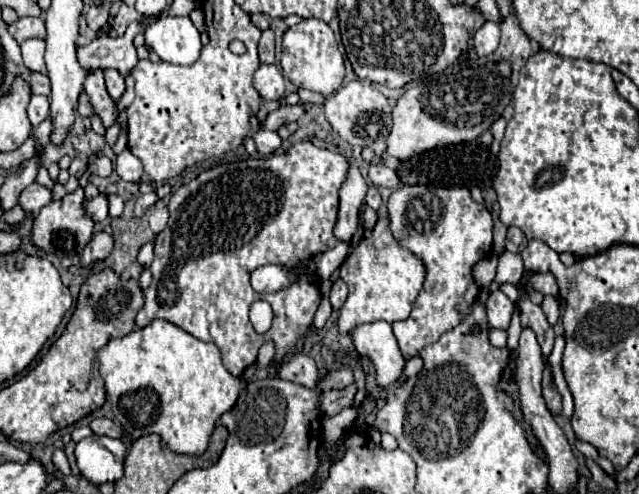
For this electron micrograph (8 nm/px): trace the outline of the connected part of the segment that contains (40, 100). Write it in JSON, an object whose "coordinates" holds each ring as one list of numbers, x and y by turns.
{"coordinates":[[33,95,27,113,29,113,29,121,33,125,45,121,49,117,49,97,45,97,45,95]]}

